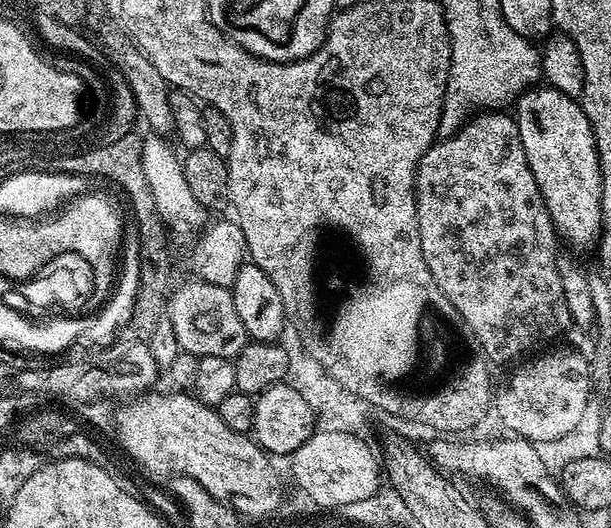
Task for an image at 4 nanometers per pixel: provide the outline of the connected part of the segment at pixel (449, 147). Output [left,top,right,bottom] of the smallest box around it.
[415,110,571,363]

